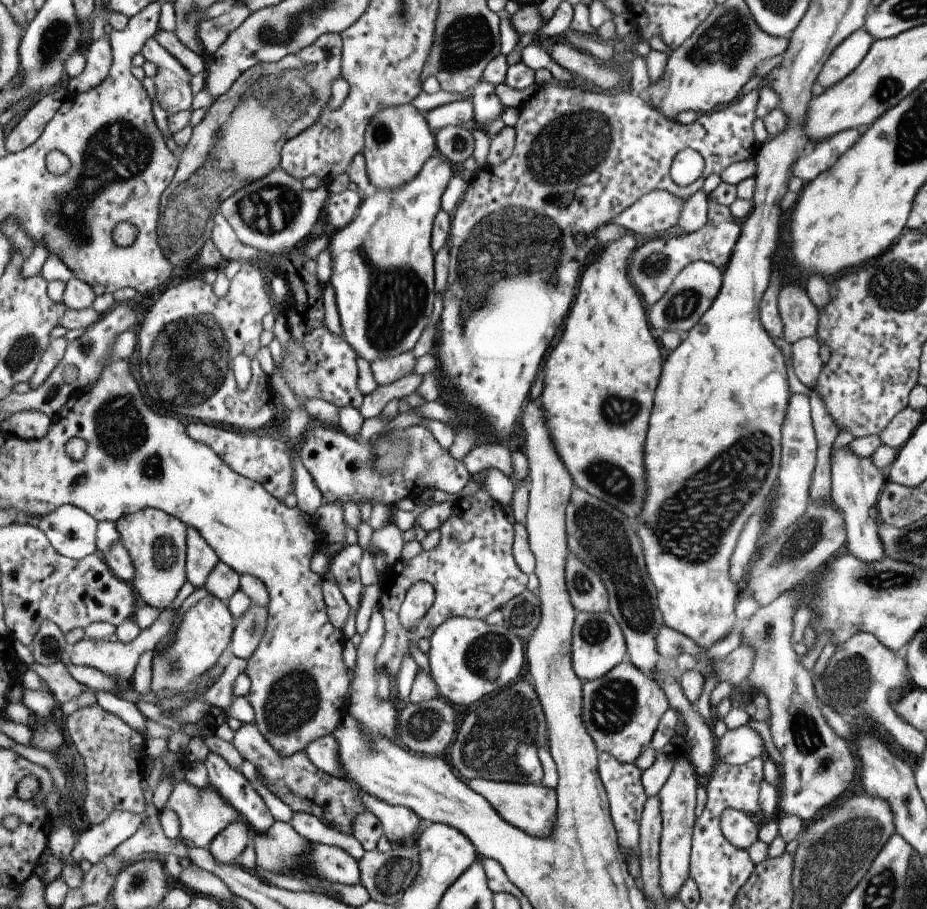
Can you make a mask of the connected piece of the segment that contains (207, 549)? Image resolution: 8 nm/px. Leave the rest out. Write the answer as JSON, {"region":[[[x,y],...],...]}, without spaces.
{"region":[[[189,526],[189,538],[187,538],[187,578],[195,588],[203,588],[209,574],[217,568],[219,562],[223,562],[213,546],[199,534],[199,530]]]}

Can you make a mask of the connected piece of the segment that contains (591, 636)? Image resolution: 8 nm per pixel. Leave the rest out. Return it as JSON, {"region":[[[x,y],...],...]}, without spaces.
{"region":[[[577,612],[573,628],[573,668],[581,682],[603,678],[609,670],[615,670],[619,662],[627,658],[623,628],[609,612]]]}

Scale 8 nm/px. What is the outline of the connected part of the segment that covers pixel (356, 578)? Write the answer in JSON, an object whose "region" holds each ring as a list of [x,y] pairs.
{"region":[[[359,544],[355,546],[345,546],[343,550],[335,552],[331,556],[331,568],[329,572],[333,572],[335,580],[339,582],[339,588],[343,590],[347,602],[351,604],[351,618],[343,628],[345,640],[351,640],[357,634],[357,612],[361,608],[361,600],[363,600],[363,576],[361,576],[361,560],[365,556],[367,550],[363,550]]]}

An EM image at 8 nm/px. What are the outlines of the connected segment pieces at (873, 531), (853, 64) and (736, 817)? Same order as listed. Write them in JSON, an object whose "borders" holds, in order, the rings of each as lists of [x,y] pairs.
{"borders":[[[[847,446],[831,452],[831,498],[829,500],[843,516],[845,534],[847,534],[845,540],[847,552],[865,564],[873,564],[885,558],[877,522],[869,514],[871,508],[877,504],[883,484],[885,484],[885,476],[879,472],[879,468],[873,466],[869,458],[857,458],[855,454],[849,452]]],[[[857,30],[849,34],[845,40],[841,40],[833,48],[829,58],[823,62],[817,74],[817,84],[823,88],[829,88],[837,84],[839,80],[843,80],[847,74],[851,74],[859,66],[859,62],[863,60],[863,56],[867,54],[873,42],[875,42],[873,36],[865,30]]],[[[725,808],[719,814],[719,822],[717,822],[723,840],[727,840],[733,848],[741,850],[741,854],[745,854],[745,850],[757,842],[759,836],[759,826],[755,822],[755,818],[743,814],[743,812],[735,812],[731,808]]]]}

